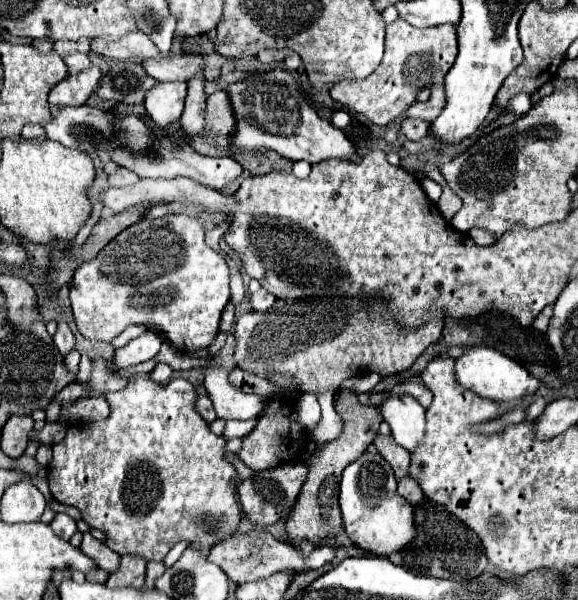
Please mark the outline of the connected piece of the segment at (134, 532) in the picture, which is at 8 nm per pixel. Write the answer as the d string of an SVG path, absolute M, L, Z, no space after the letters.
M138 373L132 377L132 381L128 381L128 385L120 391L112 391L112 393L106 393L106 401L110 405L110 415L104 419L104 421L92 421L92 423L80 423L80 425L72 425L68 427L66 431L66 437L52 445L52 451L54 451L54 457L52 461L48 463L48 483L50 483L50 491L54 495L54 499L58 503L64 503L64 505L72 505L76 509L80 509L82 513L82 519L94 527L94 529L100 529L108 535L106 539L106 545L116 551L118 555L128 555L128 553L136 553L148 561L164 561L166 553L182 539L188 539L192 545L200 547L200 549L210 549L212 545L220 543L222 539L226 539L228 535L234 535L236 533L236 527L240 523L240 505L238 505L238 493L236 493L236 471L234 467L222 459L224 457L224 445L226 441L214 433L210 433L208 429L208 423L196 413L194 409L194 399L196 399L196 391L194 391L194 385L188 383L186 379L172 379L168 383L156 383L152 381L152 377L148 373Z

